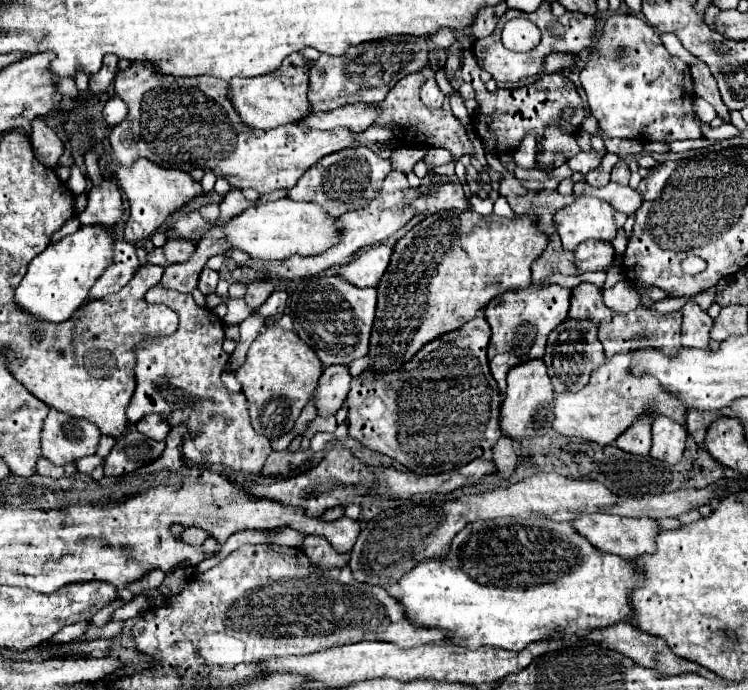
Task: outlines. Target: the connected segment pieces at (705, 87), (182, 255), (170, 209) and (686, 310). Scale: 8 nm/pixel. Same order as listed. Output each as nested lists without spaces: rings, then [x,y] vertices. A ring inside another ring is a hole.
[[[700,61],[698,65],[692,65],[690,67],[690,73],[692,73],[692,79],[694,79],[694,93],[702,99],[706,99],[708,103],[714,105],[718,117],[724,121],[724,123],[730,123],[730,111],[726,109],[726,105],[722,103],[722,97],[718,93],[718,85],[716,85],[716,79],[712,77],[710,69],[706,69],[706,65]]]
[[[172,237],[166,241],[166,245],[162,247],[164,255],[166,255],[166,261],[168,263],[182,263],[182,261],[188,261],[190,255],[194,253],[196,245],[192,241],[178,241],[178,237]]]
[[[138,159],[134,163],[134,167],[124,167],[124,165],[116,165],[116,163],[108,163],[106,167],[116,173],[118,185],[130,201],[130,221],[132,221],[130,227],[138,241],[148,239],[148,235],[152,235],[152,231],[156,231],[182,205],[186,205],[192,199],[206,193],[202,189],[202,185],[198,181],[194,181],[188,173],[176,171],[176,169],[162,169],[148,159]]]
[[[688,301],[682,307],[684,323],[682,323],[682,347],[696,347],[696,349],[710,349],[710,327],[712,319],[704,313],[696,303]]]

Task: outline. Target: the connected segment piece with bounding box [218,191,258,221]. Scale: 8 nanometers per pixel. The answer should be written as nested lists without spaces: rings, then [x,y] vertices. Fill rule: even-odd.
[[[230,191],[224,195],[224,201],[220,203],[220,217],[218,221],[230,221],[230,217],[236,217],[238,213],[246,211],[250,205],[256,205],[258,201],[244,199],[242,191]]]

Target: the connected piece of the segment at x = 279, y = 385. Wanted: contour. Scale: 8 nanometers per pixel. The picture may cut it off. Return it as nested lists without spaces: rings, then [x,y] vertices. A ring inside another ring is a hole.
[[[274,325],[268,327],[266,333],[260,333],[248,349],[246,363],[236,373],[248,401],[254,431],[270,441],[290,433],[304,405],[312,399],[320,375],[322,363],[318,361],[318,355],[304,341],[300,341],[294,331],[284,331]]]

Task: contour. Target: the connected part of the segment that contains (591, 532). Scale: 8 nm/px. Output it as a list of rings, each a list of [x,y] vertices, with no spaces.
[[[584,513],[576,521],[572,521],[576,531],[584,535],[596,549],[604,553],[616,553],[624,559],[634,559],[638,555],[654,553],[654,537],[658,535],[658,521],[652,517],[618,517],[608,513]]]

